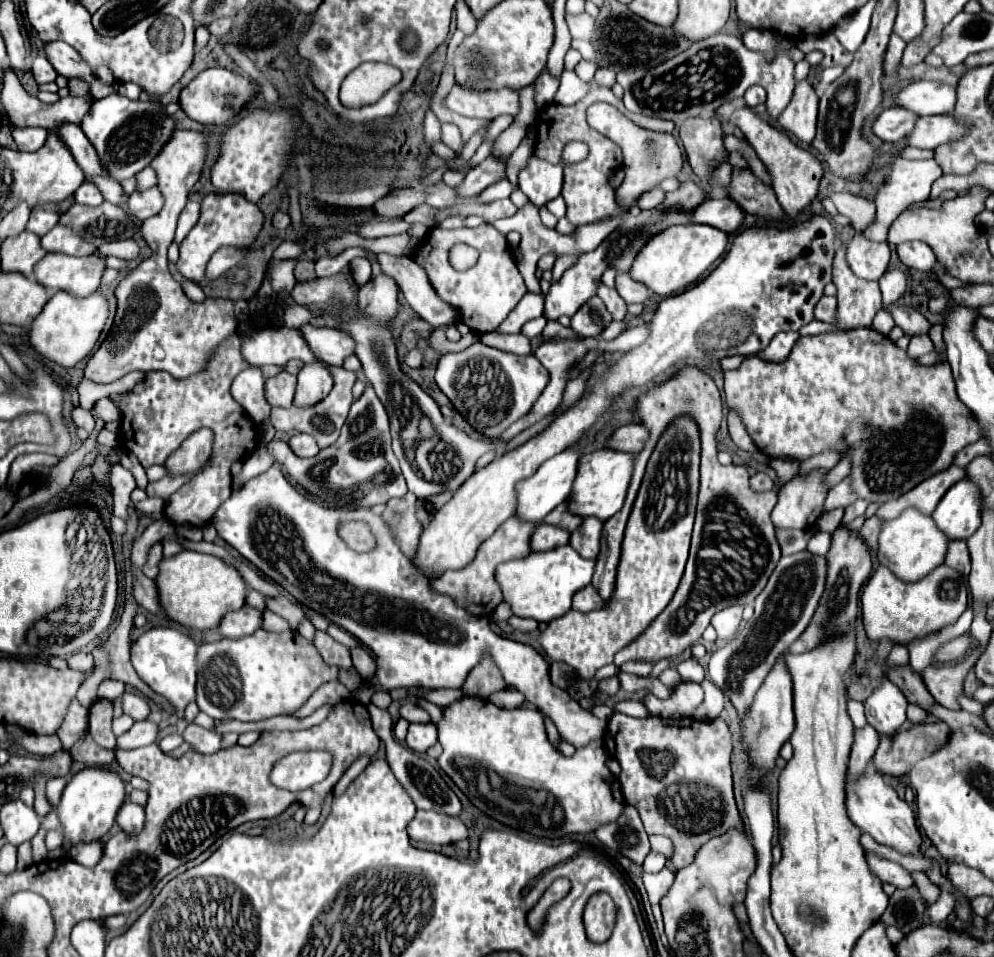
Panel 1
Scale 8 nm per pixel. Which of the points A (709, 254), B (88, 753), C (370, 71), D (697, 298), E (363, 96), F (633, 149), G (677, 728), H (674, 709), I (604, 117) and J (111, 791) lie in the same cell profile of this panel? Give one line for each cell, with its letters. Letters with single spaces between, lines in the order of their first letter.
A
B
C E
D
F I
G
H
J

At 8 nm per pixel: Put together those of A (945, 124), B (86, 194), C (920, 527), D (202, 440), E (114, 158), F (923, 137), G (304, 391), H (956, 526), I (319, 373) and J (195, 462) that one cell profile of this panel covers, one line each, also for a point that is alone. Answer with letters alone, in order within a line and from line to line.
A F
B
C
D J
E
G I
H

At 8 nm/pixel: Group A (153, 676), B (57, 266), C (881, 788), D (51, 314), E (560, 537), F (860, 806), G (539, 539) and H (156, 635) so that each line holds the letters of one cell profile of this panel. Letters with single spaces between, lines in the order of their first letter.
A H
B
C F
D
E G

